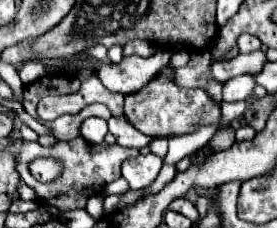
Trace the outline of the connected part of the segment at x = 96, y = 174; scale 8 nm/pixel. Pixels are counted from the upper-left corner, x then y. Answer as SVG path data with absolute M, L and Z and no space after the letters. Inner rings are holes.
M77 137L73 141L59 141L53 149L45 149L41 147L39 143L29 143L25 141L23 143L23 149L21 149L21 155L17 157L17 171L21 173L21 179L33 187L39 195L39 201L43 201L45 205L53 205L57 209L63 209L63 211L71 211L71 209L79 209L79 207L85 207L87 199L91 195L95 195L97 191L101 191L107 183L119 179L119 169L121 169L121 163L125 159L131 159L139 155L139 149L125 149L121 145L105 145L105 143L99 143L99 145L91 145L87 143L85 139ZM43 153L59 153L59 161L63 165L63 173L59 179L51 181L51 183L39 183L31 171L29 171L29 163L33 159L37 159L37 155L43 155Z

